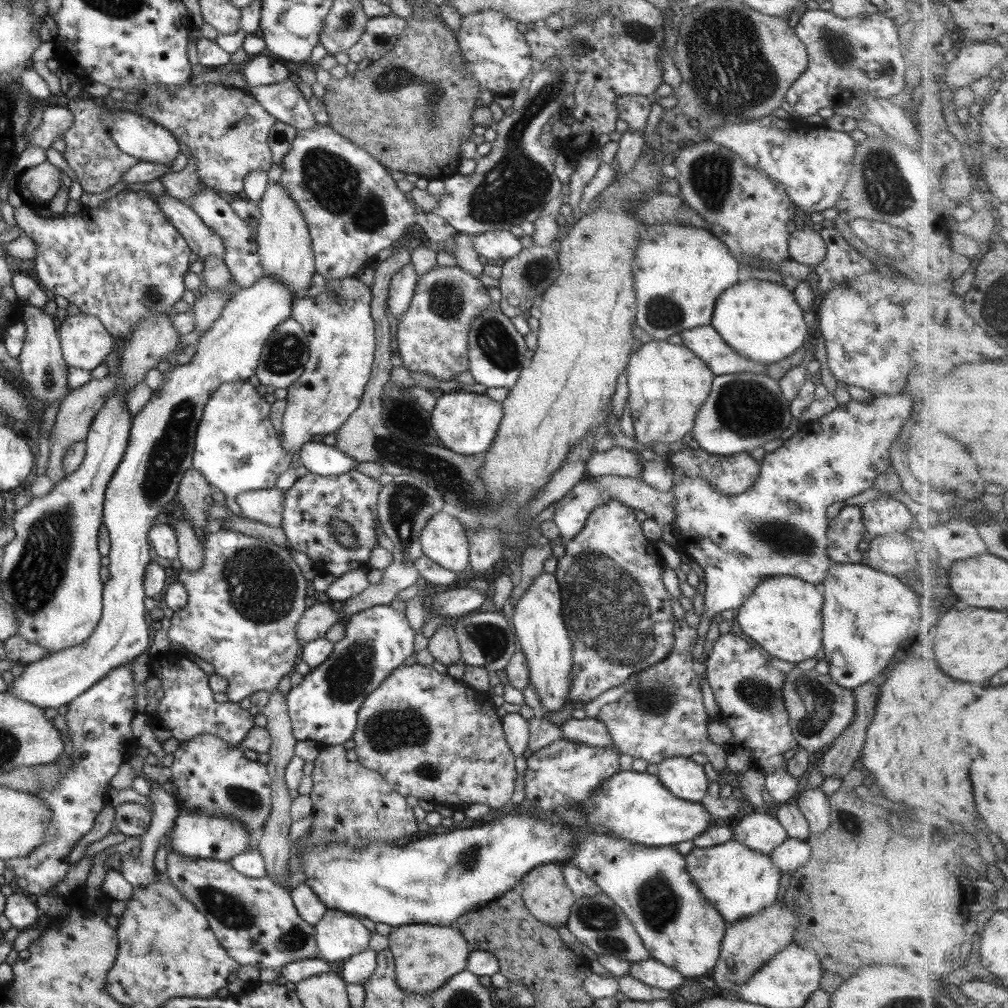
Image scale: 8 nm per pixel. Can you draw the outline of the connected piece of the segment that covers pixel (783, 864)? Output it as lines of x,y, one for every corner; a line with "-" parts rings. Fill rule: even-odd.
785,838
769,854
770,860
779,869
779,874
796,871
800,866
807,863
810,850
805,841
799,839

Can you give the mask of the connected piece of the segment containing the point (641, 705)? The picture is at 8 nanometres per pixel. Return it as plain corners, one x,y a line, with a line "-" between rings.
674,620
673,643
669,655
661,662
653,664
649,668
635,675
633,688
627,687
625,693
614,703
609,703
599,708
596,720
600,721
611,736
611,742
620,754
628,754
633,758
641,758
648,764
659,764
661,761
671,757
689,757
691,754
703,754
712,768
719,774
720,780
728,772
725,758
727,752
718,744
713,744
707,739
707,724
711,719
701,703
701,678
706,677
706,663
700,659
695,660
690,651
697,639
697,631
687,625
685,620

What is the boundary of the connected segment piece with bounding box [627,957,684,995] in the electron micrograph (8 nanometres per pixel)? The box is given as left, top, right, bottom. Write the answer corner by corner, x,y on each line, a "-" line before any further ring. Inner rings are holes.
651,957
632,963
627,970
627,975
647,986
671,991
674,995
684,981
683,975
677,970
667,967

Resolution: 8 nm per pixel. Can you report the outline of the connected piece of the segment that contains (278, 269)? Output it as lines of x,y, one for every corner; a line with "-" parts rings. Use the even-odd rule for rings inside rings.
269,182
258,202
258,207
261,217
257,223
257,230
253,231
259,264
264,274
275,278
291,294
295,294
295,297
305,296
304,293
309,288
309,281
315,269
311,240
301,210
289,198
289,192
278,182

